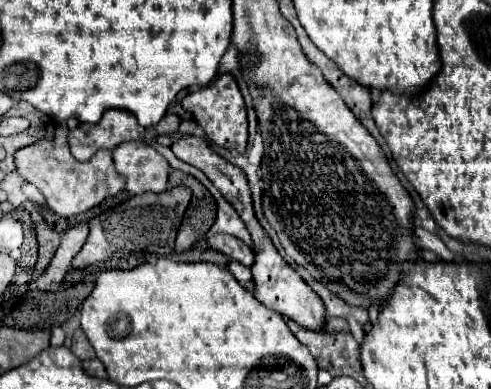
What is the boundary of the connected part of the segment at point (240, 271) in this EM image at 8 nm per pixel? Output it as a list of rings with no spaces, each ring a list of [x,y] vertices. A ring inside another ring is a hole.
[[[230,261],[230,263],[228,263],[228,271],[236,277],[236,281],[238,281],[242,287],[246,287],[248,291],[252,291],[254,281],[252,281],[252,275],[250,275],[250,269],[248,269],[248,267],[240,265],[238,261]]]

